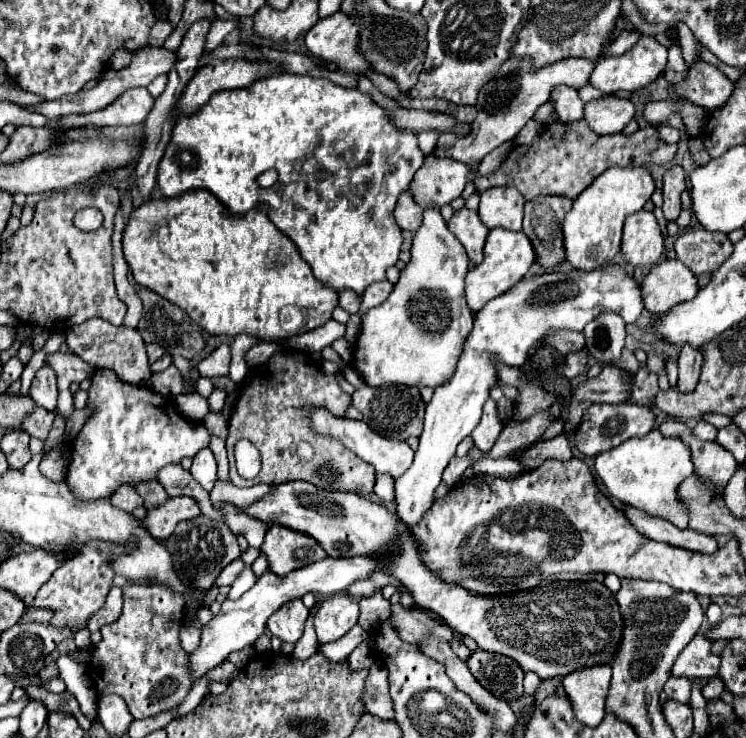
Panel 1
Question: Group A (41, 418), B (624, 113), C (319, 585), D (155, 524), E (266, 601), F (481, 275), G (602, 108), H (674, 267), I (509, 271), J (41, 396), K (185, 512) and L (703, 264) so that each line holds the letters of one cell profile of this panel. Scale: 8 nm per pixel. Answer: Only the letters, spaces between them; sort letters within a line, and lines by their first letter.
A
B G
C E
D K
F I
H
J
L

